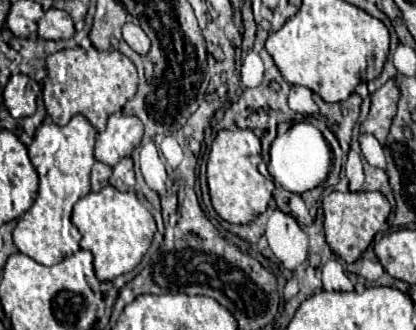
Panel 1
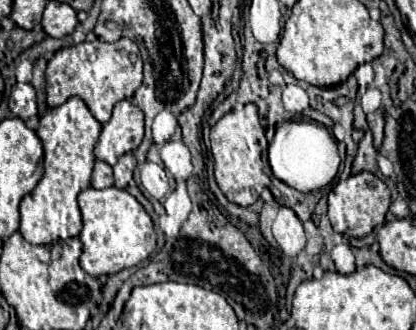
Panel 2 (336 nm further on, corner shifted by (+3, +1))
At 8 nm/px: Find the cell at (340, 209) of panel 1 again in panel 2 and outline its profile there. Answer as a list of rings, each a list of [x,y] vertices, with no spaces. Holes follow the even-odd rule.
[[[369,171],[351,175],[345,181],[339,181],[329,193],[329,219],[337,233],[349,237],[365,237],[373,231],[375,225],[385,221],[385,213],[391,205],[391,193],[387,185]]]

